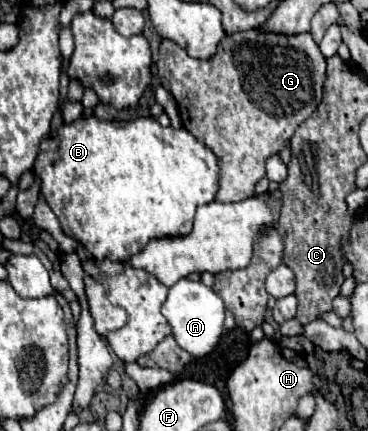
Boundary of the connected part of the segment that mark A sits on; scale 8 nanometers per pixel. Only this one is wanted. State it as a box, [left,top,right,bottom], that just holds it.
[162,278,224,358]

